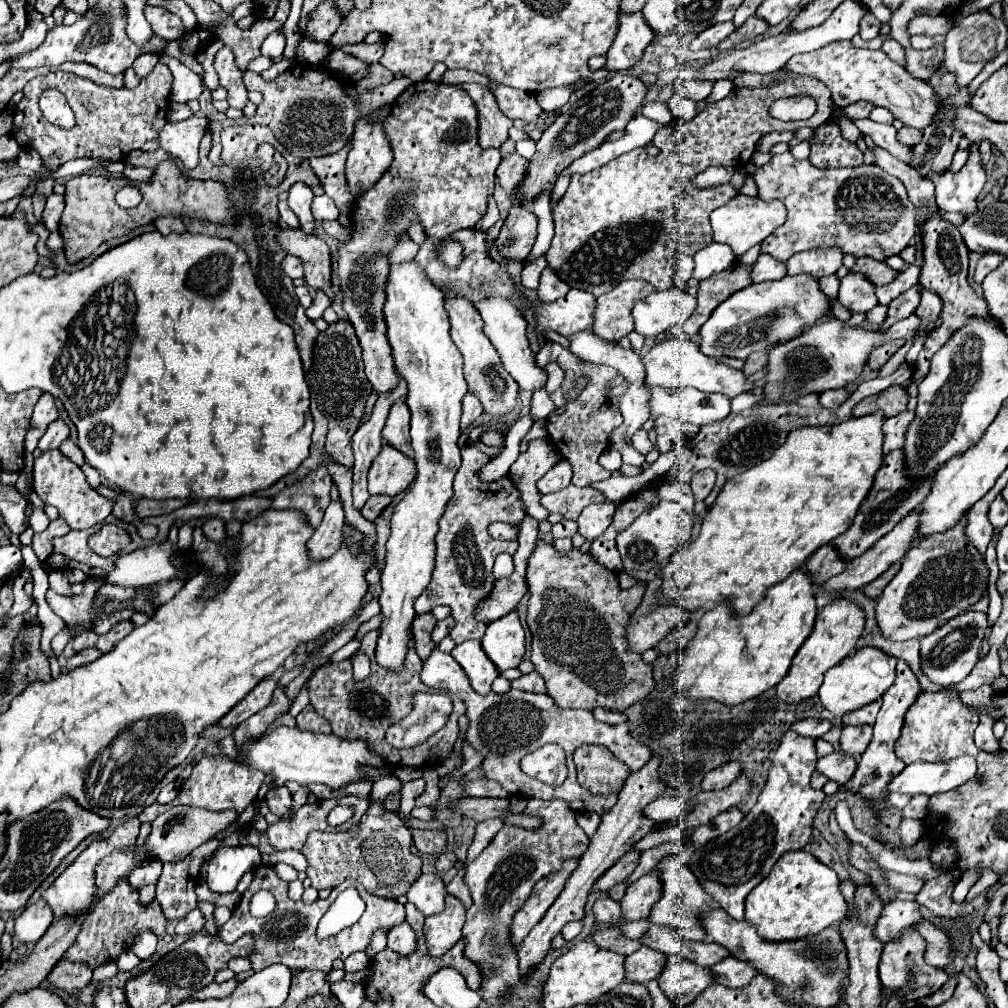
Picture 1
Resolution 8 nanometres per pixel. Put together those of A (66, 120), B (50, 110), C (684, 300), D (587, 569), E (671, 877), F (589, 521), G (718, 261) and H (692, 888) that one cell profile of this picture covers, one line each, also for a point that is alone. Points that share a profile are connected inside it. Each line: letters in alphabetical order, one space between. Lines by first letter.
A B
C
D
E H
F
G

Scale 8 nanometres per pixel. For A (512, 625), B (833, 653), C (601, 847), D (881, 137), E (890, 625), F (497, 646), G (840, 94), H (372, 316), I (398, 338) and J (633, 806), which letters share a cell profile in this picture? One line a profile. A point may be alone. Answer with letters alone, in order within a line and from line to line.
A F
B
C J
D
E
G
H
I

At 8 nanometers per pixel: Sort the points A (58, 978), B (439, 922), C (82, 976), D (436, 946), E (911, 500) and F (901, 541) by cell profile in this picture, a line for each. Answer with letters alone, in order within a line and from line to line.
A C
B D
E
F

